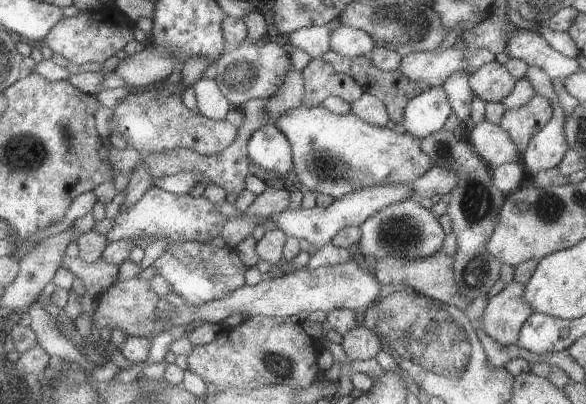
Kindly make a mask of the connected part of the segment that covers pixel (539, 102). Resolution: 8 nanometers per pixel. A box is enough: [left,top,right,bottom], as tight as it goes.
[497,92,551,154]

